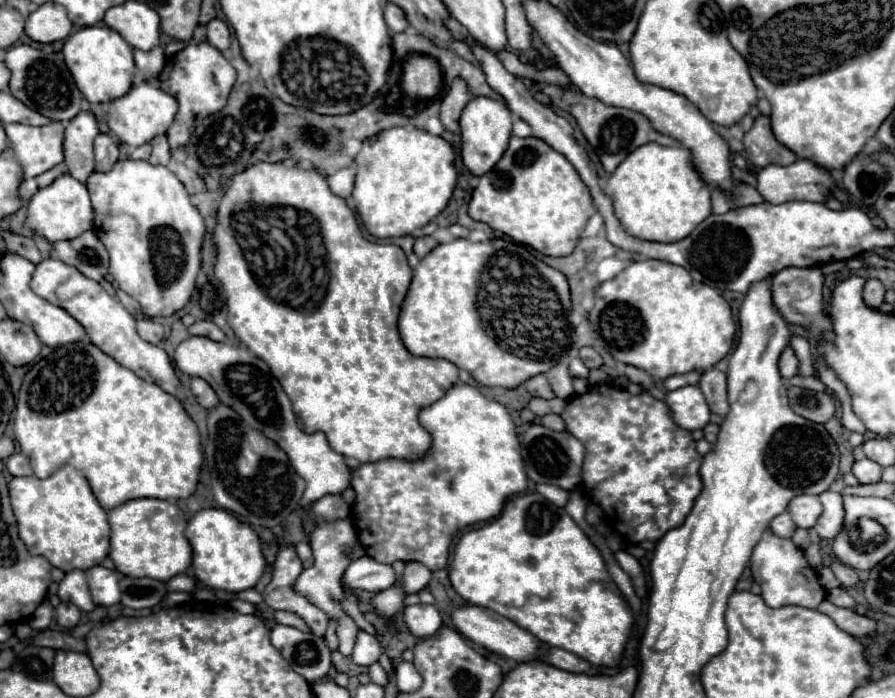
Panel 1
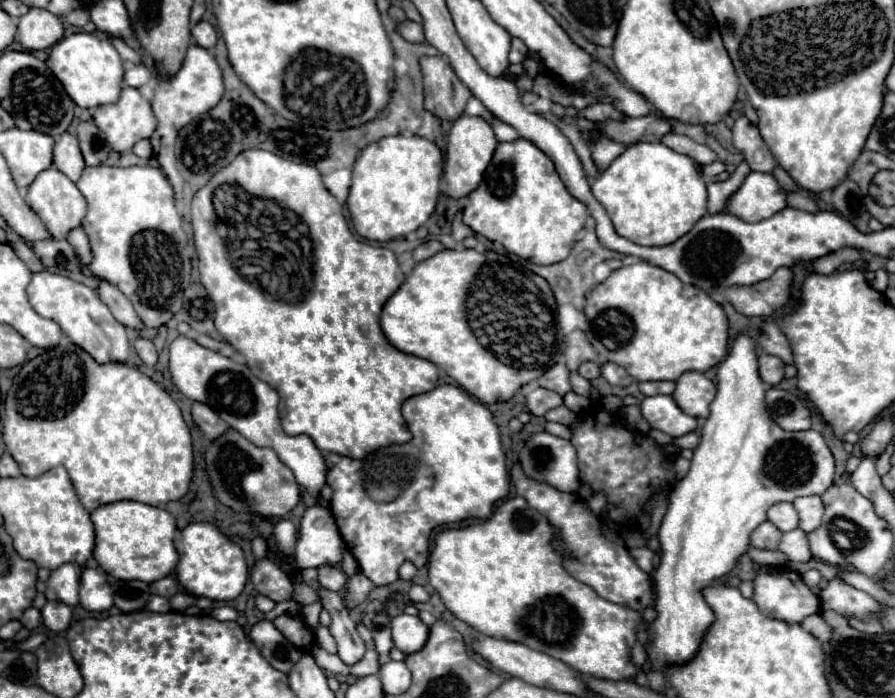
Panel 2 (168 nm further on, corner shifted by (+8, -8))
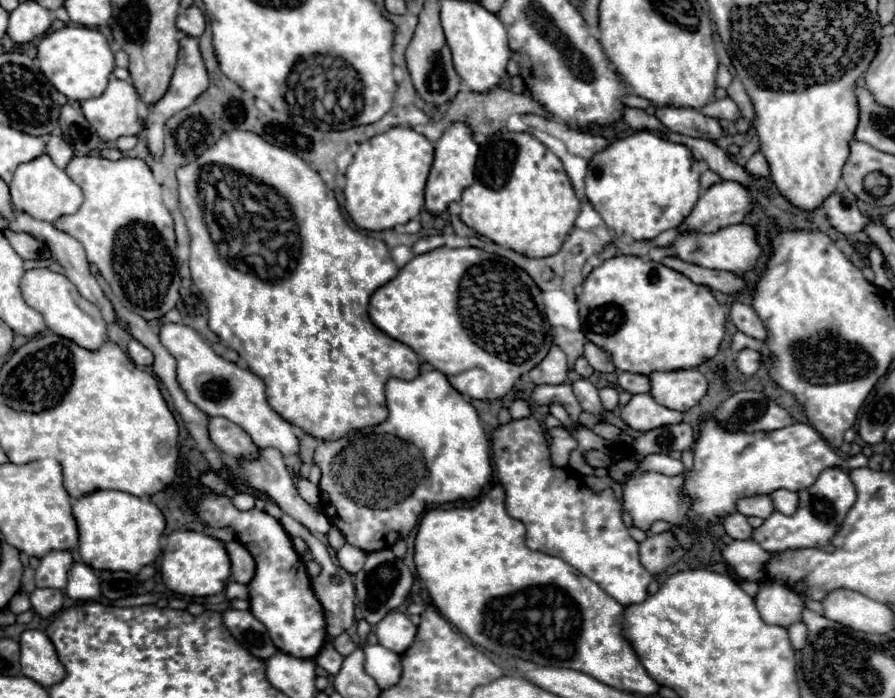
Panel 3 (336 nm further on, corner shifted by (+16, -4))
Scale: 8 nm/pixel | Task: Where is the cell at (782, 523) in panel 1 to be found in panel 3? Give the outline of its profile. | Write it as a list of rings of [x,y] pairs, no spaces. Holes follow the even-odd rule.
[[[730,513],[724,517],[722,521],[726,533],[732,537],[732,539],[750,539],[752,537],[752,527],[750,523],[746,521],[744,515],[740,513]]]

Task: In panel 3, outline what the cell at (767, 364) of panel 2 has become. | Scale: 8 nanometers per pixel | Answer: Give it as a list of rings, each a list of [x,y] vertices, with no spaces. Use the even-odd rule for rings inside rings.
[[[742,349],[736,357],[736,365],[738,365],[740,373],[754,375],[760,369],[760,353],[754,349]]]

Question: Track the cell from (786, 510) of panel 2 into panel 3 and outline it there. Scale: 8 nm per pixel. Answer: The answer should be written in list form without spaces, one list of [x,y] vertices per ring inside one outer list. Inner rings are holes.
[[[754,495],[754,497],[742,497],[736,501],[736,509],[742,515],[756,515],[760,519],[766,519],[774,513],[774,505],[768,495]]]

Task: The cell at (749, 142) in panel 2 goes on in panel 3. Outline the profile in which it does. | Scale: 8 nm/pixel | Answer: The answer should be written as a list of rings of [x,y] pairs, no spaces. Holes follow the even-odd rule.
[[[730,97],[714,99],[708,105],[704,105],[700,111],[708,117],[724,117],[726,121],[736,121],[740,117],[740,109],[736,107],[736,103]]]

